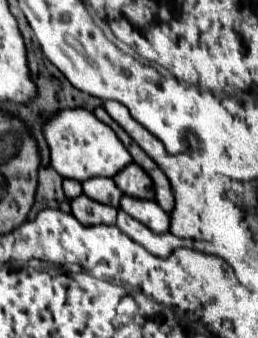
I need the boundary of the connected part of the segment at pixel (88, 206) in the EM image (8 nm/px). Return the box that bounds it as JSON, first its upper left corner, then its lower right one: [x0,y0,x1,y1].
[70,194,116,226]

